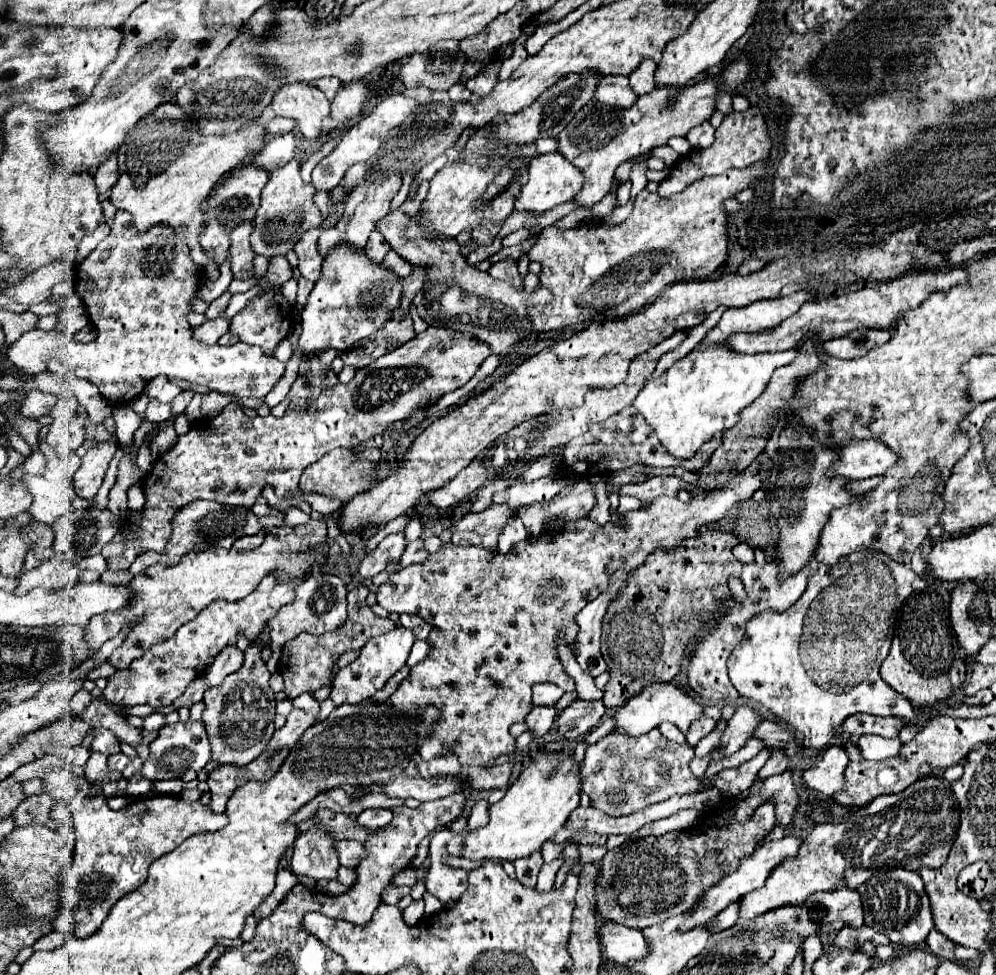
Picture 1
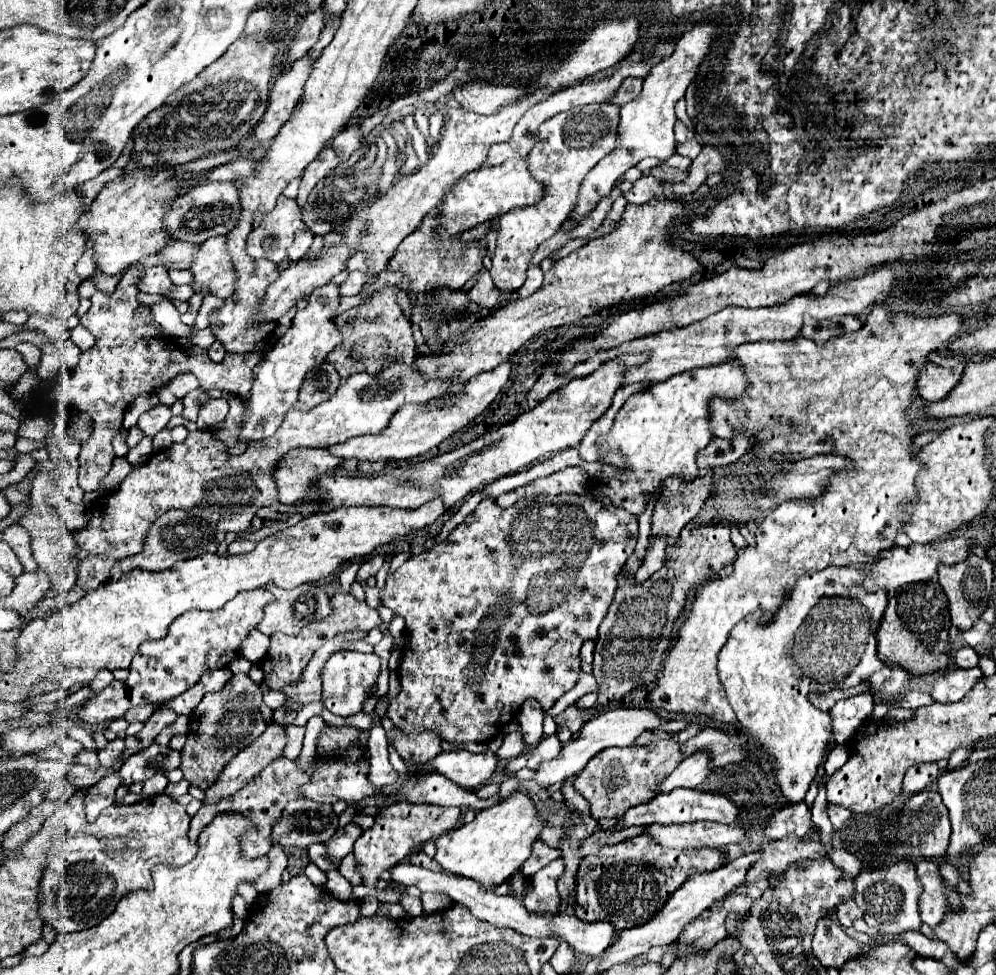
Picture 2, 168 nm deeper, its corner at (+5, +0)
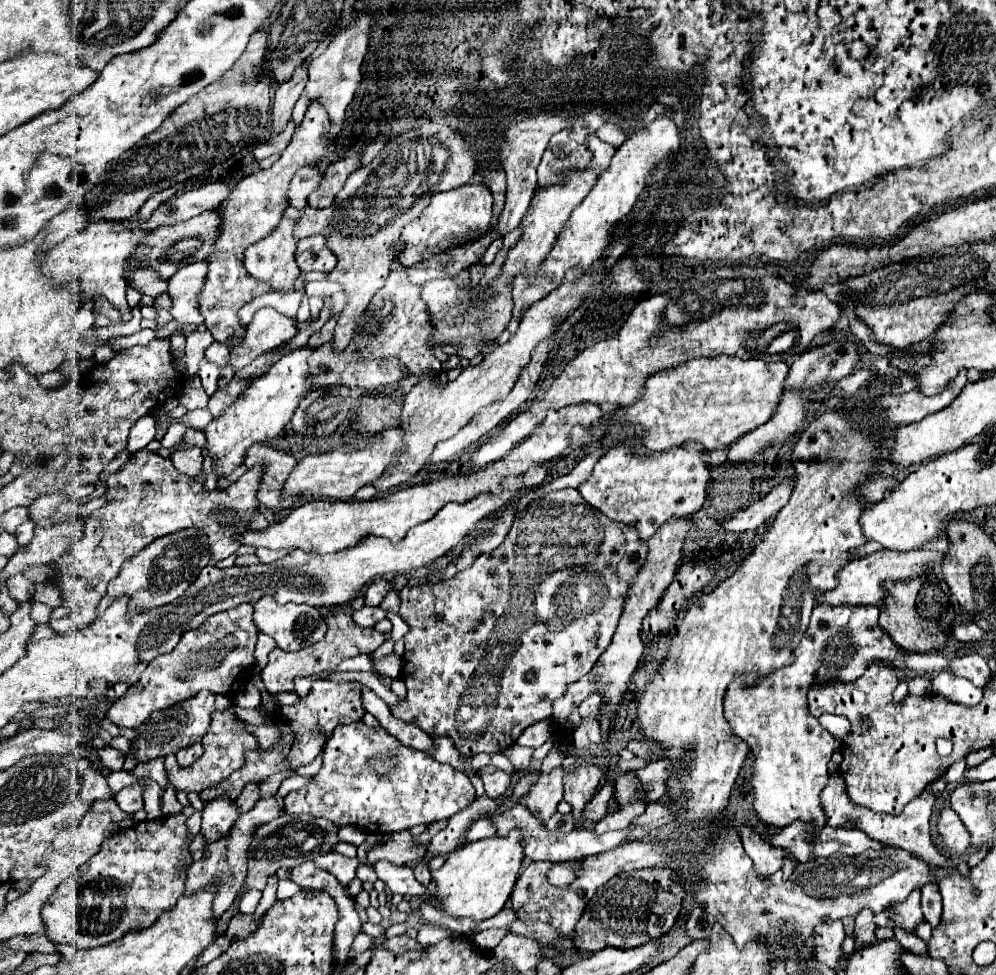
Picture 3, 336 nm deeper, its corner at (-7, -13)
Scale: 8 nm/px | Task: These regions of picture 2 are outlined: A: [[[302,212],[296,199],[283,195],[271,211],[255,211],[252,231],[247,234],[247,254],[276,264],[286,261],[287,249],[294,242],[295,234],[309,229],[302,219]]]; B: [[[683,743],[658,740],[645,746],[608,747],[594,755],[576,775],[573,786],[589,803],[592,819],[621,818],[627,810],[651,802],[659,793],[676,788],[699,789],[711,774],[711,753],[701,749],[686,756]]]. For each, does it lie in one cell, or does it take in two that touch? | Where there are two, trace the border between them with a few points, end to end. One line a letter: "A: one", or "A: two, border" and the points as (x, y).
A: one
B: two, border (686, 756), (659, 785), (659, 792)

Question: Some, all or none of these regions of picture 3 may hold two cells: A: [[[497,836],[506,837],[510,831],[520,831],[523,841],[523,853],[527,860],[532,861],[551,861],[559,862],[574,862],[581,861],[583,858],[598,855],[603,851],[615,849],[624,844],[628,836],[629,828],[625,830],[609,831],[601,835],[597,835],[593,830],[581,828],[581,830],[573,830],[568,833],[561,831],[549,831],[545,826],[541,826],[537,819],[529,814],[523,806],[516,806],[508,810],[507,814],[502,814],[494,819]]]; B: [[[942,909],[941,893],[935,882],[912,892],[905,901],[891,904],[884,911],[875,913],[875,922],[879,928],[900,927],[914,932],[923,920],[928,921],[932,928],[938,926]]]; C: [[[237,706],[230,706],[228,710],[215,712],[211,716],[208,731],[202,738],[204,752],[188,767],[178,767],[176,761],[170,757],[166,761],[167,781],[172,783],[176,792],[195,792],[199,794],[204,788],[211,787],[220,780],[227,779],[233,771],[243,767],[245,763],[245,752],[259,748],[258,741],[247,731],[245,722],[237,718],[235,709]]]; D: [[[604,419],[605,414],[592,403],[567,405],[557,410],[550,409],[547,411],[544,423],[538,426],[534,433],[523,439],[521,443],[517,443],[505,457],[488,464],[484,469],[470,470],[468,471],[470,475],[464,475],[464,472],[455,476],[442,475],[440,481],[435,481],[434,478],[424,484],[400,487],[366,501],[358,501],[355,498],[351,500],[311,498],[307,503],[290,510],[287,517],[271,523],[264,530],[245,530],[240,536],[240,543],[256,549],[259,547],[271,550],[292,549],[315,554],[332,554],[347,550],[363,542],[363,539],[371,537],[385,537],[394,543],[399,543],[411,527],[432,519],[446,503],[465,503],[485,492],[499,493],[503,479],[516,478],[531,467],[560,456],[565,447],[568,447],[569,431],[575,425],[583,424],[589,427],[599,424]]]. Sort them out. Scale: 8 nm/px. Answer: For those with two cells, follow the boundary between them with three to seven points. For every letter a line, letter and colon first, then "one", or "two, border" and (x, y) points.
A: one
B: two, border (921, 890), (920, 910), (924, 919)
C: one
D: one

